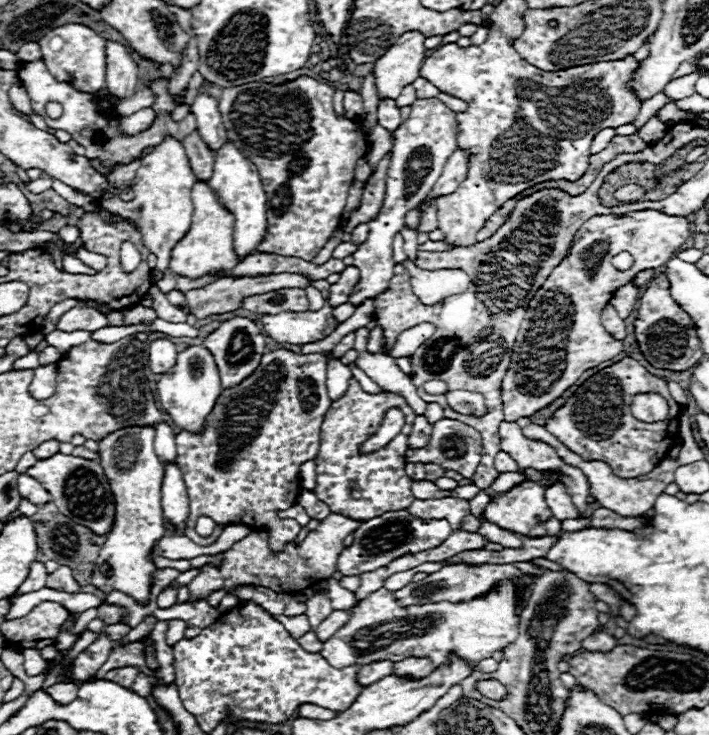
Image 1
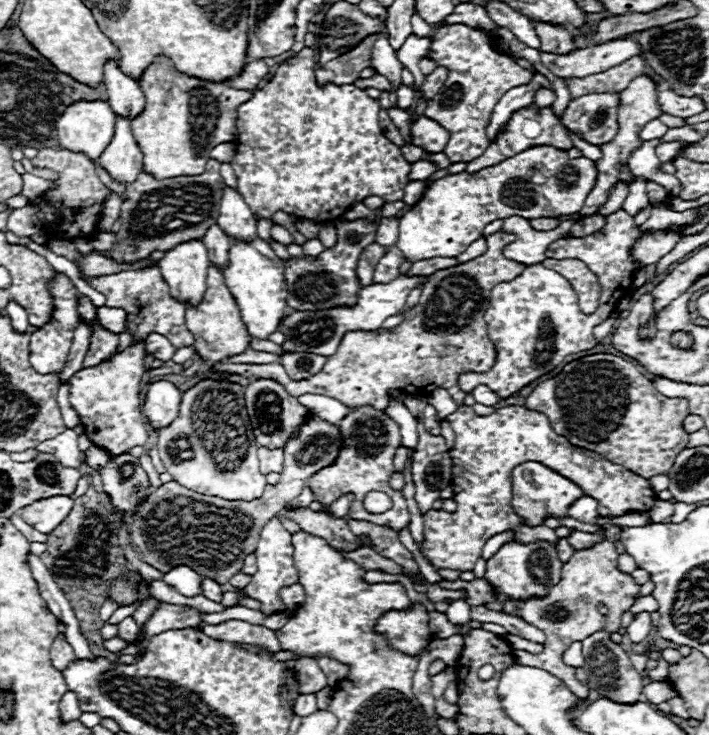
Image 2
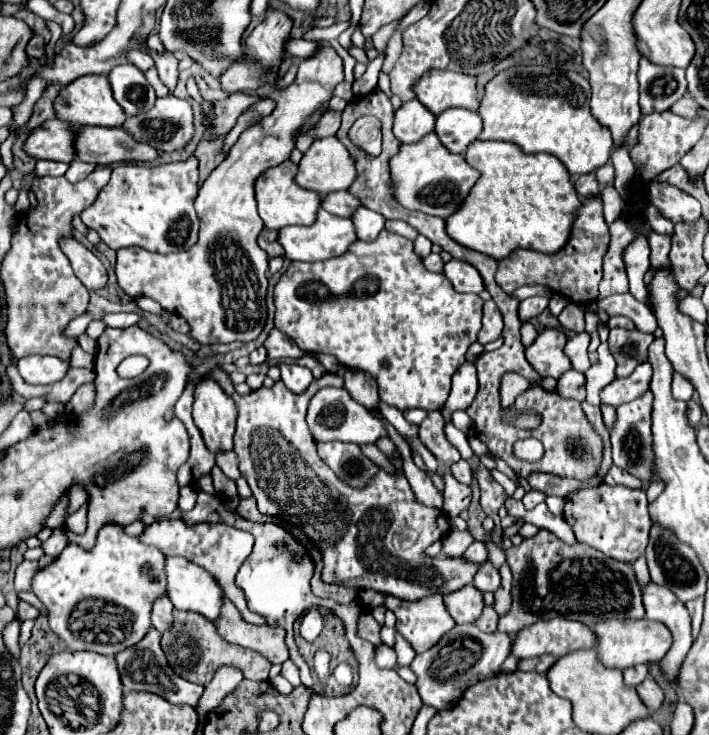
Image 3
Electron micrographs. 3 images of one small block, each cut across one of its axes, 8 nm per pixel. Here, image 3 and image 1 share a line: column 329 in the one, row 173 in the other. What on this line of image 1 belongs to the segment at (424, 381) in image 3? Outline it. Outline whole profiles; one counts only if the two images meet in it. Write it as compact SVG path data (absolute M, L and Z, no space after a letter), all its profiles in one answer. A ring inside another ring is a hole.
M300 76L298 80L280 86L270 86L266 82L250 82L242 86L224 88L218 106L228 132L228 140L258 166L268 198L268 230L254 252L292 256L310 262L312 258L316 258L320 248L338 228L348 188L354 180L356 160L366 154L368 144L360 122L336 118L332 108L332 96L332 86L308 76Z

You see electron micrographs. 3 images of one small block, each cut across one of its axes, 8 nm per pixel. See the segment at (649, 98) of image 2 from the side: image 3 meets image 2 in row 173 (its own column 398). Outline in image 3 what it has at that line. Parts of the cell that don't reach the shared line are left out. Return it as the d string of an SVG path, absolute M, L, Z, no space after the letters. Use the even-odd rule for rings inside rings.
M432 594L416 602L385 595L384 605L396 614L396 630L418 654L432 648L454 628L454 620L442 602L442 594Z

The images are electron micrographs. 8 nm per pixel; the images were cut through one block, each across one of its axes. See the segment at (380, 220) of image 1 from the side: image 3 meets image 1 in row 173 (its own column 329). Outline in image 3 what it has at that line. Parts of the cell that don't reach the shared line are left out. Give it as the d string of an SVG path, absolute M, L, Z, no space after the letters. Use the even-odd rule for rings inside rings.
M322 388L314 394L308 406L306 422L310 428L310 434L316 442L352 442L352 444L376 444L380 438L386 438L388 432L384 424L374 418L362 404L356 404L352 396L344 388Z

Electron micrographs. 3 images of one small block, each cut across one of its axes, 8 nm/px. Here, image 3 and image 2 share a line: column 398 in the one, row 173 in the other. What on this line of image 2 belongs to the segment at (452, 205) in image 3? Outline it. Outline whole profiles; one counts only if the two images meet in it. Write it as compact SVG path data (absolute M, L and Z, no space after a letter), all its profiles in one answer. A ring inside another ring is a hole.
M158 56L152 66L144 70L140 84L146 96L146 108L132 120L132 132L144 154L144 170L156 180L204 174L210 150L236 140L236 106L252 98L248 90L180 74L164 56Z

